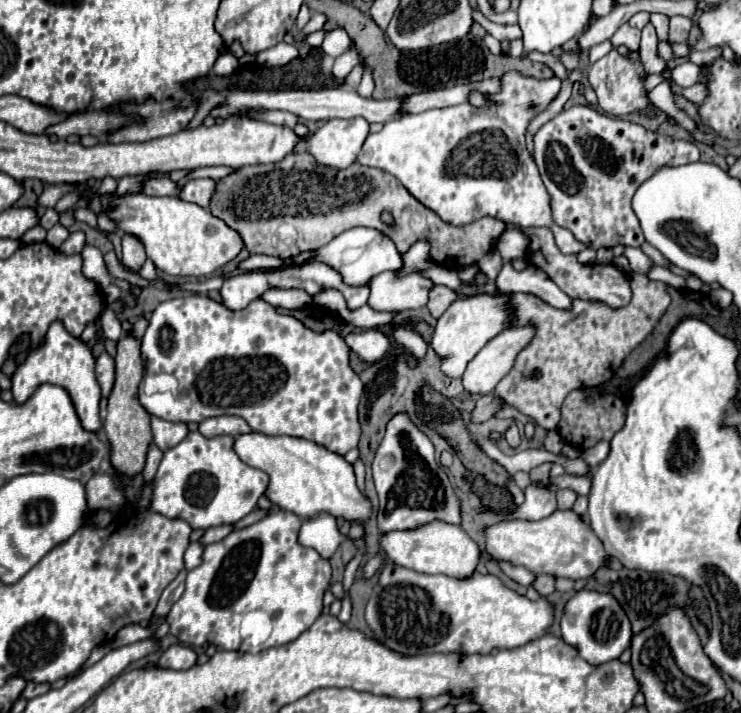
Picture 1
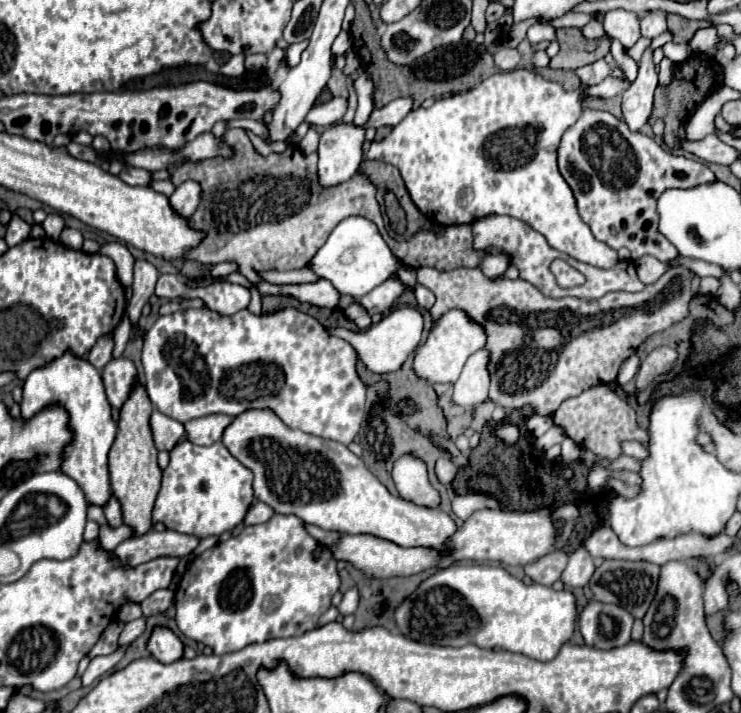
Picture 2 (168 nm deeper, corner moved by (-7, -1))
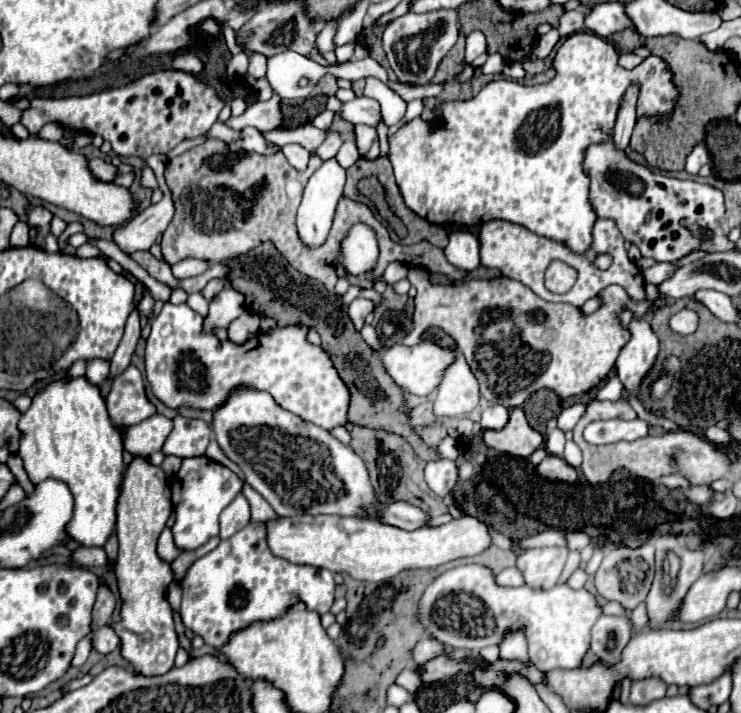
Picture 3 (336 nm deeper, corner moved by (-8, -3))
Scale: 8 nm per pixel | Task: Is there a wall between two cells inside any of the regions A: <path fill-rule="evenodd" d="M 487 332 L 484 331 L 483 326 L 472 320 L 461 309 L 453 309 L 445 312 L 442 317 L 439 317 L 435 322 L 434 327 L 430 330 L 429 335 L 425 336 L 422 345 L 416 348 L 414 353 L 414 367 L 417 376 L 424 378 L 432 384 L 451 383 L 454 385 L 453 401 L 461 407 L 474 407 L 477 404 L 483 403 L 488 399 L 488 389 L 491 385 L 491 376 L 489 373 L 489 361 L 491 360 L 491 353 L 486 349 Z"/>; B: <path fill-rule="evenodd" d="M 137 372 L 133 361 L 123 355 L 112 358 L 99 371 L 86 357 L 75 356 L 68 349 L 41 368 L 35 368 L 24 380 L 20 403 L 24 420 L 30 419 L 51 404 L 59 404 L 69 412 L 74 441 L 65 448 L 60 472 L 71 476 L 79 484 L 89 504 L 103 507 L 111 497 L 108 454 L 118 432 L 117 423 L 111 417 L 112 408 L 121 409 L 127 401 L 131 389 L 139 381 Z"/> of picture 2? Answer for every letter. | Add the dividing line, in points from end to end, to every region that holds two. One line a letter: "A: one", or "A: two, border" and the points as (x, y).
A: two, border (485, 348), (478, 349), (466, 360), (454, 384)
B: two, border (100, 371), (105, 395), (112, 407)

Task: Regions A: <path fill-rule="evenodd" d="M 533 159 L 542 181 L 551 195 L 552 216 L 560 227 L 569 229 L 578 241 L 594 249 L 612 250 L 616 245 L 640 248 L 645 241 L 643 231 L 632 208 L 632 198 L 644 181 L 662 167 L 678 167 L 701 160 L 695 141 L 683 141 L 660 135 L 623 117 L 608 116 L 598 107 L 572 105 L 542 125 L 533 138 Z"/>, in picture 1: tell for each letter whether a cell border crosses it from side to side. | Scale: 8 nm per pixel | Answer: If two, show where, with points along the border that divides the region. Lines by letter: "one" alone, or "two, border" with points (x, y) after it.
A: one

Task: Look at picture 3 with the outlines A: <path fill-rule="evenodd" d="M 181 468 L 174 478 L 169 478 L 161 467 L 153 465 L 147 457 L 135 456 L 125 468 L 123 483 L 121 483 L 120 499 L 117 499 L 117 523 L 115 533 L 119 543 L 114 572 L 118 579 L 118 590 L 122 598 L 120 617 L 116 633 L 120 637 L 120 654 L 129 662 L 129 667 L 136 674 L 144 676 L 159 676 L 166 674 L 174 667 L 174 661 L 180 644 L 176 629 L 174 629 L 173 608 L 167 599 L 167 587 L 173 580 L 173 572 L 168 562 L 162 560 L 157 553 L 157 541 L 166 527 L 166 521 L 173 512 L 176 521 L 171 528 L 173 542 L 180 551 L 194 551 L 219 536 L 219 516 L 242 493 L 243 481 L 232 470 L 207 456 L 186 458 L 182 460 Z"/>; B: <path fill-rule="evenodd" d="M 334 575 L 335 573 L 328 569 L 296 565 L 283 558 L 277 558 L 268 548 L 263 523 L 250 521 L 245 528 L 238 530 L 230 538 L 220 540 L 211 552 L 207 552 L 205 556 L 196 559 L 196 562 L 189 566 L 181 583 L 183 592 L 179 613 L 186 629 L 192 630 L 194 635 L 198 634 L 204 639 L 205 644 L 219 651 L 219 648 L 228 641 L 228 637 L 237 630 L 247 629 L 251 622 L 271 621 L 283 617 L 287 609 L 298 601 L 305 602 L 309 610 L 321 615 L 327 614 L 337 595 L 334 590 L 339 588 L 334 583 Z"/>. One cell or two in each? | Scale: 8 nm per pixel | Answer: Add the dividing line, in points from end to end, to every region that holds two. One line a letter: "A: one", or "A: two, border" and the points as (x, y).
A: two, border (171, 479), (170, 501), (173, 511)
B: one

